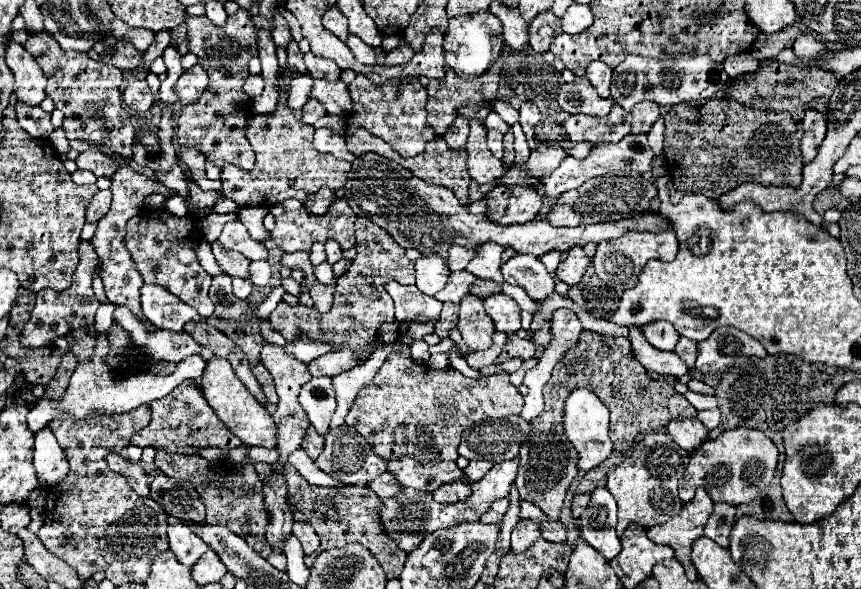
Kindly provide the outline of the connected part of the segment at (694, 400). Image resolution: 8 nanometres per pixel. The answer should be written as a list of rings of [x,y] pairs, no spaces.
[[[687,392],[685,398],[697,408],[697,410],[711,410],[717,408],[717,398],[715,396],[705,396],[705,394],[695,394],[695,392]]]

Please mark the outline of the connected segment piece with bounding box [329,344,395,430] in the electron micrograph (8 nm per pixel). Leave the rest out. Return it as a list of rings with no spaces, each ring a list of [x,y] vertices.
[[[387,344],[385,348],[377,348],[363,366],[355,366],[351,370],[345,370],[345,372],[333,376],[337,410],[333,414],[329,430],[337,428],[337,426],[341,426],[345,422],[345,416],[347,416],[353,400],[357,398],[357,394],[361,392],[361,388],[365,388],[365,384],[373,382],[373,376],[377,376],[377,370],[385,362],[385,358],[393,352],[393,346],[395,344]]]

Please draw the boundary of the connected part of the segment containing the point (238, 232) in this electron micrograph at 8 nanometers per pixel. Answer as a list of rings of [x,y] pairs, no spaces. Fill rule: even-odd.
[[[235,220],[235,222],[229,222],[221,236],[217,238],[219,244],[227,244],[227,250],[235,250],[235,252],[241,252],[243,256],[247,256],[249,260],[267,260],[269,258],[269,252],[267,252],[267,246],[261,244],[261,242],[255,242],[247,228]]]

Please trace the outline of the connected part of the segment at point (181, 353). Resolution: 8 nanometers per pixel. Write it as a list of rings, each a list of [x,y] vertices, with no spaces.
[[[123,306],[115,308],[113,320],[121,328],[125,328],[125,332],[129,332],[133,348],[143,350],[147,356],[153,356],[157,360],[181,362],[193,354],[201,354],[205,360],[213,358],[213,352],[199,346],[187,332],[173,332],[173,330],[147,332],[145,326],[137,320],[137,316]]]

